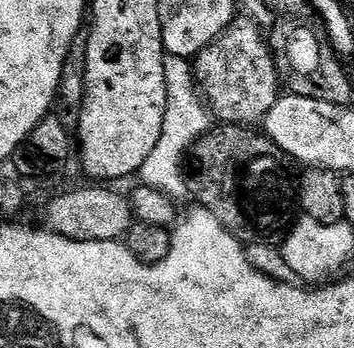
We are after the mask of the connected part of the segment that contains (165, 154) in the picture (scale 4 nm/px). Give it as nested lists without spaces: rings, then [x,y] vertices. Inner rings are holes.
[[[167,62],[164,66],[165,90],[168,95],[168,102],[165,103],[164,126],[162,127],[160,139],[156,142],[155,149],[148,154],[148,159],[139,170],[139,179],[147,187],[156,189],[171,198],[185,197],[187,195],[183,164],[190,146],[203,135],[212,124],[212,116],[205,104],[204,98],[194,79],[193,65],[188,62]]]

